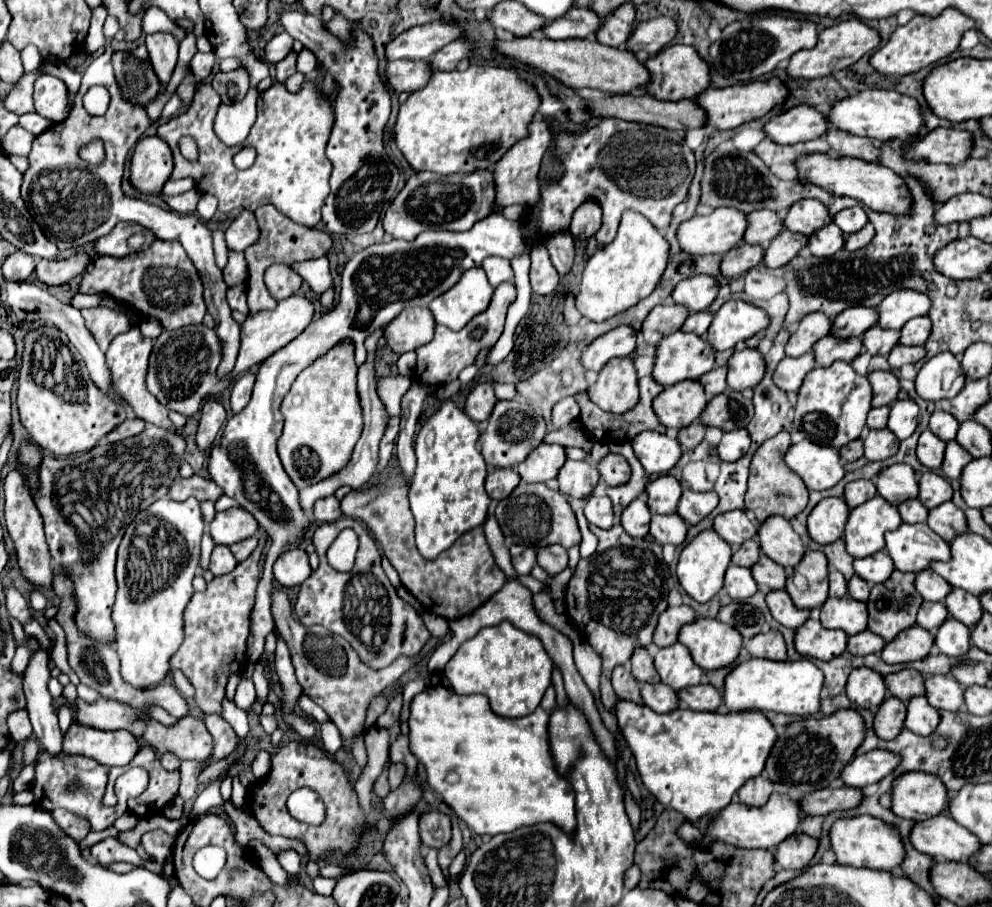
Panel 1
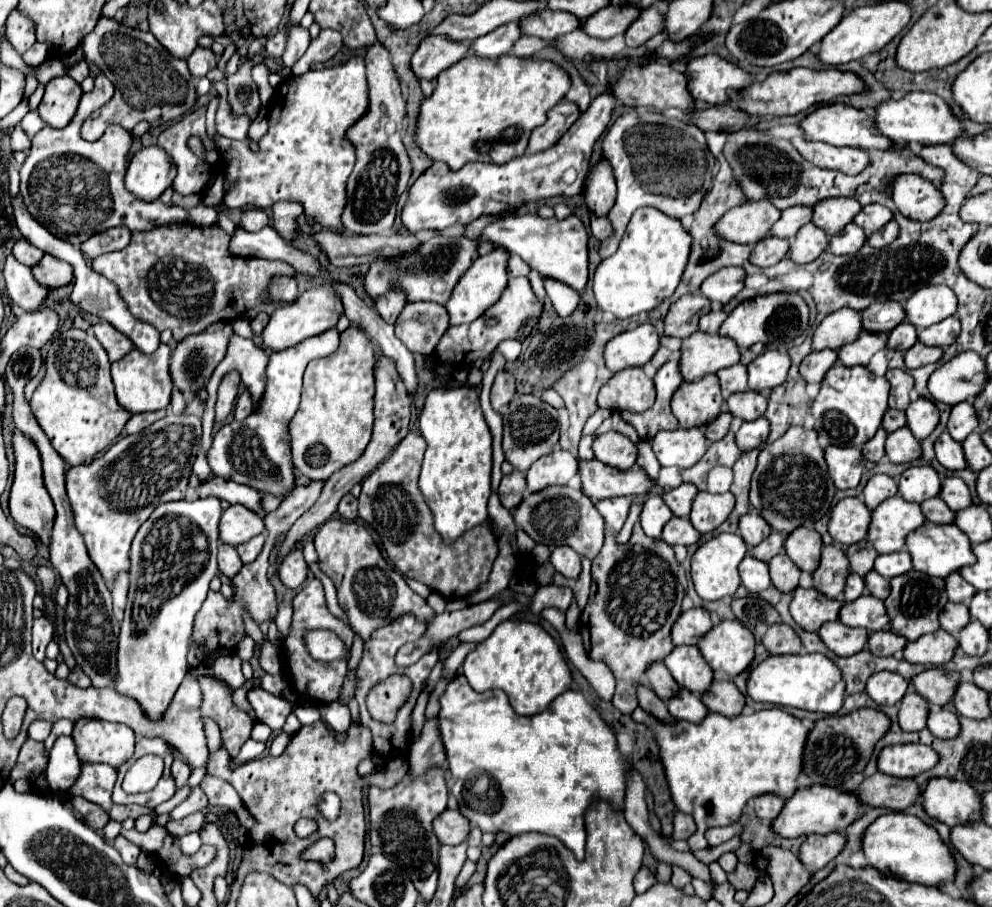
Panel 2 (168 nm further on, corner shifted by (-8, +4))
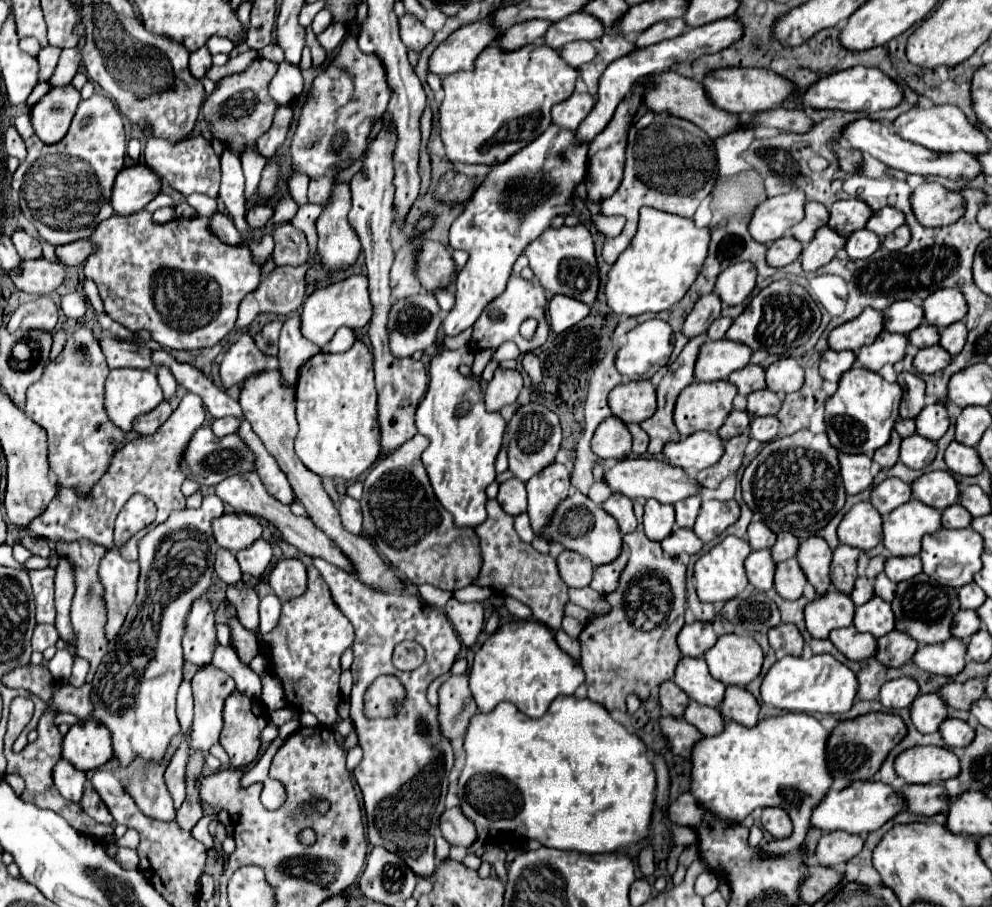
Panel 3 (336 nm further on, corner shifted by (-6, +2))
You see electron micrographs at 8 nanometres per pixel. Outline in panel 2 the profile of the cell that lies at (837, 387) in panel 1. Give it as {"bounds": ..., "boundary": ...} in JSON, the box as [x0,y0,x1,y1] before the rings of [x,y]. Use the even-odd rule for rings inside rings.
{"bounds":[812,363,888,449],"boundary":[[[838,363],[834,369],[828,369],[820,393],[812,401],[814,431],[822,439],[820,445],[848,445],[860,449],[880,429],[884,409],[888,409],[888,391],[888,381],[876,377],[866,367],[846,367]]]}

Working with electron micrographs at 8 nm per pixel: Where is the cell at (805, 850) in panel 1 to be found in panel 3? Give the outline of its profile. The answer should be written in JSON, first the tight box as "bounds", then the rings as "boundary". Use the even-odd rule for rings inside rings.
{"bounds":[816,831,864,867],"boundary":[[[832,831],[824,835],[816,847],[816,859],[824,867],[838,867],[856,857],[864,847],[864,837],[846,831]]]}

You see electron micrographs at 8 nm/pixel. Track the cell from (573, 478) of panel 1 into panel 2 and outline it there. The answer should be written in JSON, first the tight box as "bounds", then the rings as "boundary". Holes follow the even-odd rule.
{"bounds":[578,459,658,499],"boundary":[[[578,459],[578,473],[582,479],[582,491],[592,499],[608,499],[620,495],[640,495],[658,489],[638,465],[632,465],[628,471],[614,469],[610,465],[600,463],[598,459]]]}

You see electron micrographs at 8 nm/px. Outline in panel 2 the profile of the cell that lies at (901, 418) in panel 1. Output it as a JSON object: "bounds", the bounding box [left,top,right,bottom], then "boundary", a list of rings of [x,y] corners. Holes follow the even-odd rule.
{"bounds":[906,399,940,439],"boundary":[[[918,399],[912,401],[906,409],[906,427],[918,437],[924,439],[932,433],[932,429],[936,427],[940,419],[938,407],[934,405],[934,401],[930,399]]]}

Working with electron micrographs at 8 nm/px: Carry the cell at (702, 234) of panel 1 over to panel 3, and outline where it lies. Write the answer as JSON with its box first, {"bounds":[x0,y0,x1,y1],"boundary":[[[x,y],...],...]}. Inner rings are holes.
{"bounds":[750,189,806,245],"boundary":[[[794,189],[786,195],[770,197],[760,203],[750,221],[750,235],[760,243],[772,245],[776,239],[786,235],[794,223],[804,219],[806,195],[802,189]]]}

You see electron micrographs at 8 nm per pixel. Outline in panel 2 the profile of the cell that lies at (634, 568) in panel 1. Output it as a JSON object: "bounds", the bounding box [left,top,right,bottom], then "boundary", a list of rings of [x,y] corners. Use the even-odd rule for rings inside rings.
{"bounds":[580,523,684,715],"boundary":[[[638,523],[634,525],[628,543],[618,543],[616,533],[608,529],[602,551],[592,561],[592,587],[588,603],[580,617],[580,635],[584,637],[588,657],[594,661],[604,661],[612,669],[616,677],[616,693],[612,705],[624,715],[630,715],[638,707],[636,685],[640,683],[640,677],[646,667],[654,661],[662,661],[674,649],[670,641],[670,629],[680,615],[680,603],[684,595],[684,589],[676,577],[676,569],[678,561],[674,557],[672,547],[666,545],[662,539],[652,539],[644,535]]]}

